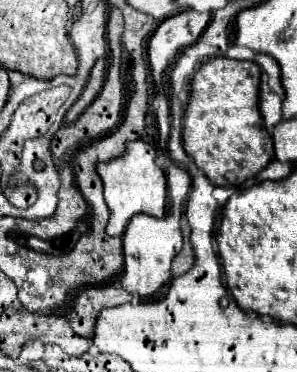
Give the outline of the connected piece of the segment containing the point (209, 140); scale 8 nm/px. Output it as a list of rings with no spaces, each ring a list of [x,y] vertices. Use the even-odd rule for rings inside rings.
[[[214,58],[208,60],[194,74],[192,80],[192,96],[184,114],[184,150],[194,158],[196,166],[210,178],[214,186],[220,188],[236,188],[244,184],[248,178],[254,178],[260,170],[264,170],[274,158],[272,136],[264,126],[260,116],[258,96],[260,96],[260,76],[262,70],[256,62],[232,60],[232,58]]]

